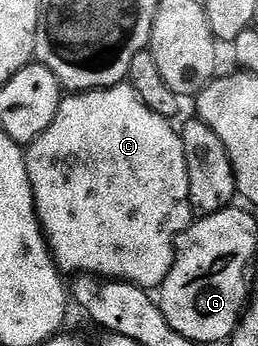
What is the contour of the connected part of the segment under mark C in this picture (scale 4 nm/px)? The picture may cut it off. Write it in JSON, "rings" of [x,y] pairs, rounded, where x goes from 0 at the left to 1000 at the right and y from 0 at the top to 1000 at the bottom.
{"rings":[[[496,237],[450,251],[395,251],[372,263],[283,269],[240,283],[205,358],[128,413],[109,416],[97,439],[105,500],[120,512],[120,546],[143,595],[143,624],[174,665],[174,694],[190,699],[190,728],[221,760],[225,783],[267,801],[372,795],[395,806],[446,806],[473,818],[519,818],[566,835],[620,832],[686,740],[686,688],[736,645],[752,642],[748,595],[733,578],[733,514],[725,512],[725,454],[709,442],[709,408],[690,370],[659,347],[616,338],[543,280],[519,269]]]}

